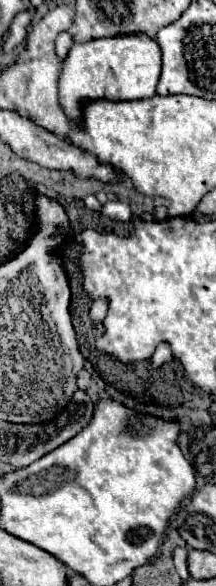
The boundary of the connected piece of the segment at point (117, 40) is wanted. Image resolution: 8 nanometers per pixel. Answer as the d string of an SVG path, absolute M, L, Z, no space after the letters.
M121 34L113 38L97 38L77 42L69 50L59 78L59 102L67 116L79 118L79 108L87 100L139 100L155 96L161 76L161 48L147 34Z

